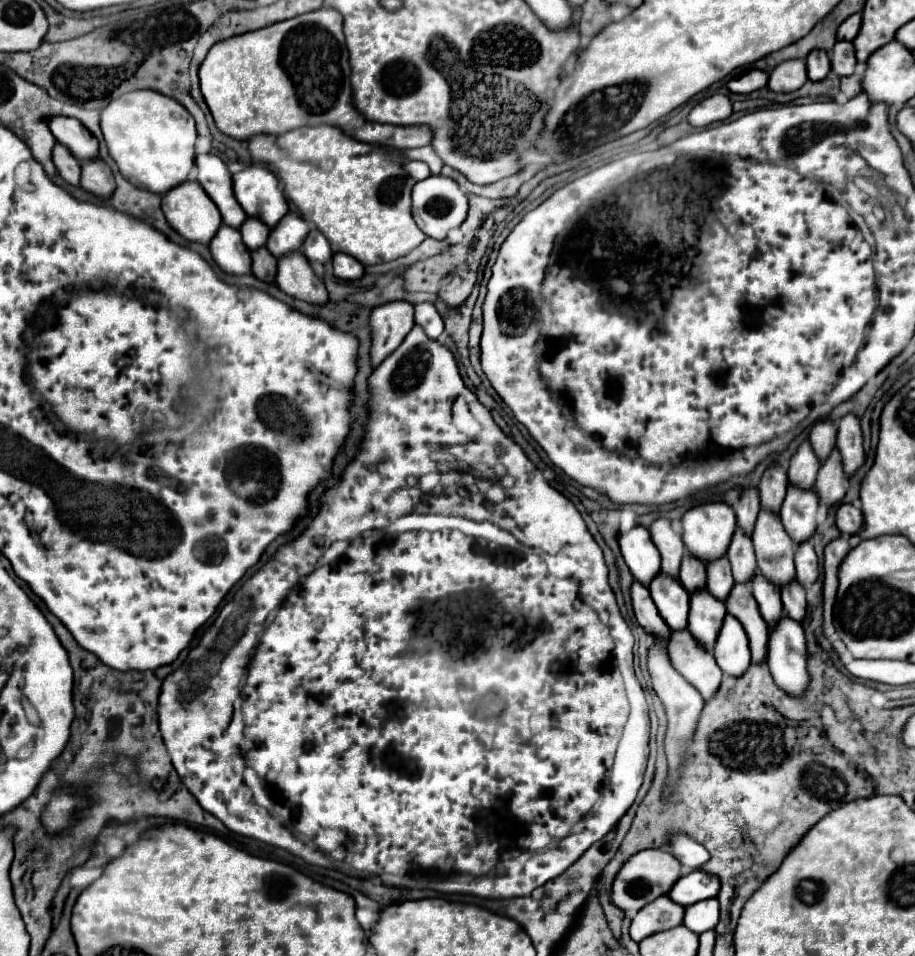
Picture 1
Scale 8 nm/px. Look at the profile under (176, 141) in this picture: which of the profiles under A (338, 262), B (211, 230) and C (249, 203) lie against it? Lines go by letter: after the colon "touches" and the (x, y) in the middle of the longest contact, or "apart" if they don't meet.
A: apart
B: touches (175, 186)
C: apart

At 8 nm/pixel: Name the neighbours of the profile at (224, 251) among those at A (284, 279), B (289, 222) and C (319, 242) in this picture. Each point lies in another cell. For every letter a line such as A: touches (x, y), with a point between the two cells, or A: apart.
A: apart
B: apart
C: apart

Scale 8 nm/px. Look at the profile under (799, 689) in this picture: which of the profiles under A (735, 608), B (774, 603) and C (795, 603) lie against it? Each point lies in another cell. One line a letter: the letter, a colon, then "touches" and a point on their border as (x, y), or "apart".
A: touches (767, 646)
B: touches (778, 623)
C: touches (792, 618)

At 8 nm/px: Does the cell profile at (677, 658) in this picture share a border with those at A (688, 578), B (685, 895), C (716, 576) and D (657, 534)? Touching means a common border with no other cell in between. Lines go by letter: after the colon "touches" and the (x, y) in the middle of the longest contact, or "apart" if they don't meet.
A: apart
B: apart
C: apart
D: apart

